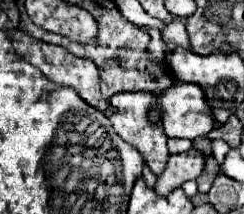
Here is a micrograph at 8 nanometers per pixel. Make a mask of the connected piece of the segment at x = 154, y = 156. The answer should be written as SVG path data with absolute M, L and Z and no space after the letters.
M117 93L109 99L109 103L113 105L115 113L107 111L107 117L115 129L115 133L127 141L129 145L133 145L141 155L143 161L149 165L149 169L153 171L155 177L159 177L167 165L169 159L169 151L167 151L167 137L163 135L159 125L153 125L149 121L149 107L153 105L155 95L153 93Z

